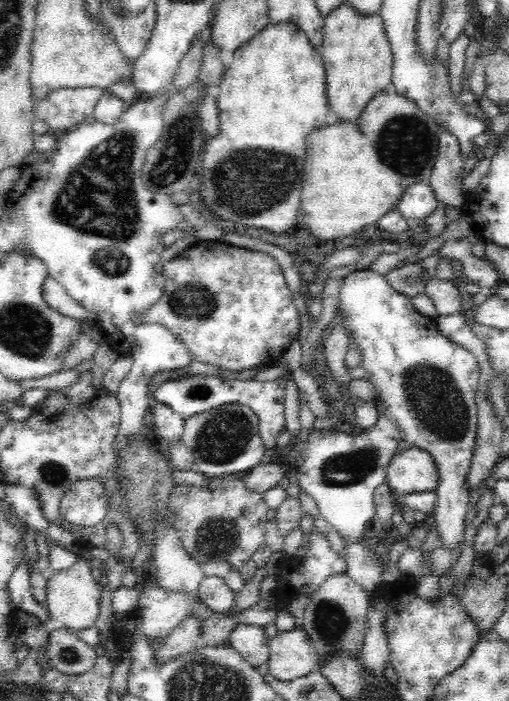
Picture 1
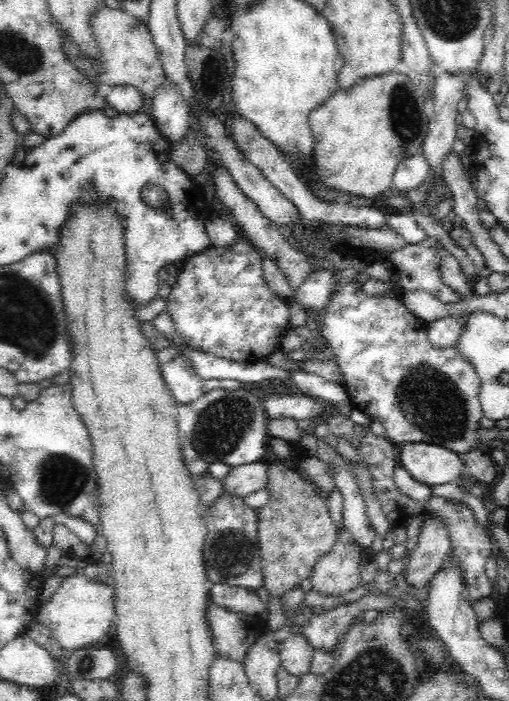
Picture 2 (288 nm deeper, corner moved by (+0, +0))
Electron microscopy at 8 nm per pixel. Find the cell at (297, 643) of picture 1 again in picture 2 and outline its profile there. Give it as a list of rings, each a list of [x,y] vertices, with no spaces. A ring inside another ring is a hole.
[[[300,634],[288,636],[280,644],[280,662],[282,662],[284,670],[302,678],[304,674],[310,672],[314,652],[316,652],[316,648],[304,636],[300,636]]]

